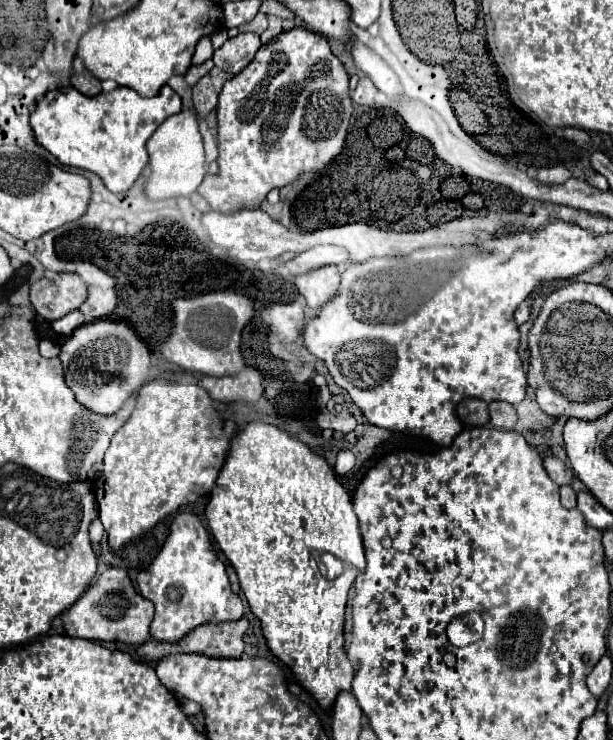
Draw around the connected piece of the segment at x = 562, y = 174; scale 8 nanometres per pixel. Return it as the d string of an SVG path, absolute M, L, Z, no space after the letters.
M559 164L559 166L549 166L549 168L539 168L537 178L545 184L561 184L571 178L571 172L567 170L567 166Z

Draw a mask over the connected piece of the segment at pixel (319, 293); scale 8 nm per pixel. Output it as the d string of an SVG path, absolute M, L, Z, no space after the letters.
M329 264L295 276L297 290L305 296L311 310L319 310L339 286L339 266Z

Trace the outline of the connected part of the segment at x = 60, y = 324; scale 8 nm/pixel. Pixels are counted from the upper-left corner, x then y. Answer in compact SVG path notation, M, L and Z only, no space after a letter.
M75 310L75 312L69 312L67 316L51 322L51 328L57 332L57 334L63 334L63 336L69 336L73 330L77 330L81 324L85 324L83 316Z

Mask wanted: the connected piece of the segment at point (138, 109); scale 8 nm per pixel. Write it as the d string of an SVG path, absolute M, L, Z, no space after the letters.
M67 86L47 92L37 102L37 108L31 112L31 128L35 132L37 142L43 148L47 148L53 156L57 156L61 164L91 170L105 182L105 186L111 192L125 192L135 184L135 180L141 176L143 168L149 162L145 144L151 138L151 134L163 120L179 112L181 112L181 98L169 86L163 86L157 98L141 98L129 88L115 88L111 92L101 92L89 98L79 90L75 90L73 86Z

